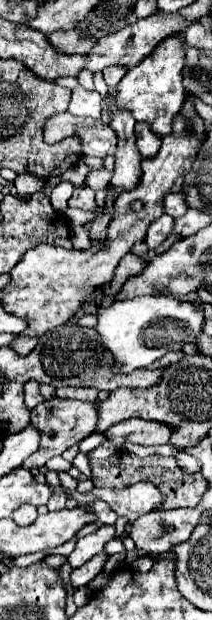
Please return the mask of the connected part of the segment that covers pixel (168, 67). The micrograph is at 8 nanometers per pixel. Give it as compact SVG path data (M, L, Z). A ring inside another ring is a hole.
M177 36L167 38L161 42L153 54L149 54L145 60L141 60L135 68L131 68L125 78L117 86L117 108L127 110L133 114L135 122L149 124L155 134L167 136L171 132L171 122L179 114L183 102L185 102L185 88L181 84L185 64L185 52L183 52L183 40Z

